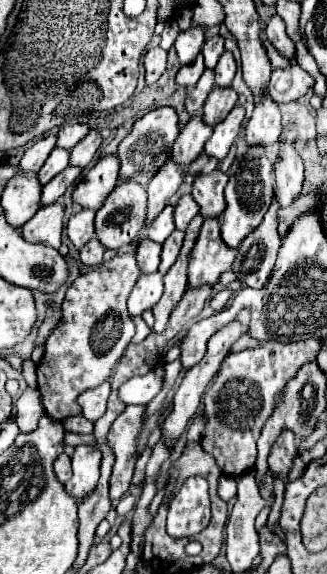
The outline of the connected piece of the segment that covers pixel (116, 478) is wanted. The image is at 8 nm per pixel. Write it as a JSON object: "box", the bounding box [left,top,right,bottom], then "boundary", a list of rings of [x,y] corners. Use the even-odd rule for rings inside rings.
{"box":[110,406,144,500],"boundary":[[[126,406],[126,410],[114,420],[110,428],[110,446],[114,450],[116,462],[110,478],[110,500],[120,500],[130,486],[134,464],[136,464],[136,436],[142,428],[144,408]]]}

